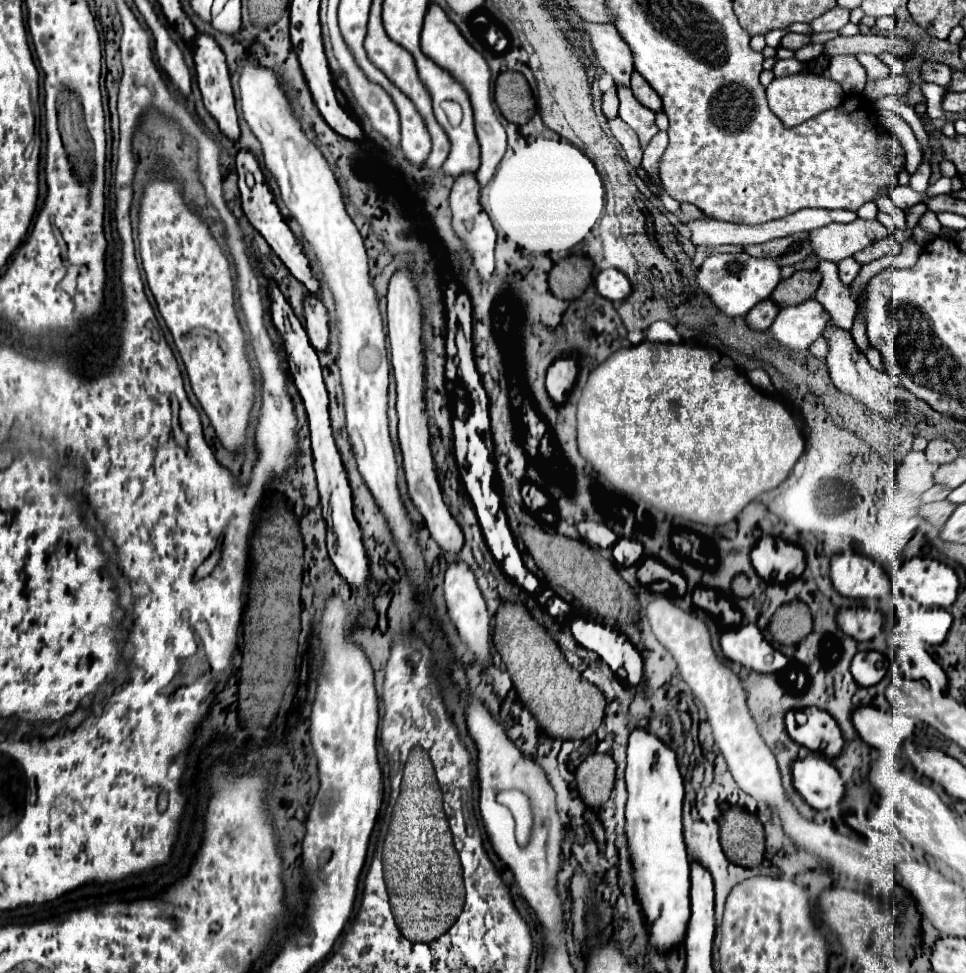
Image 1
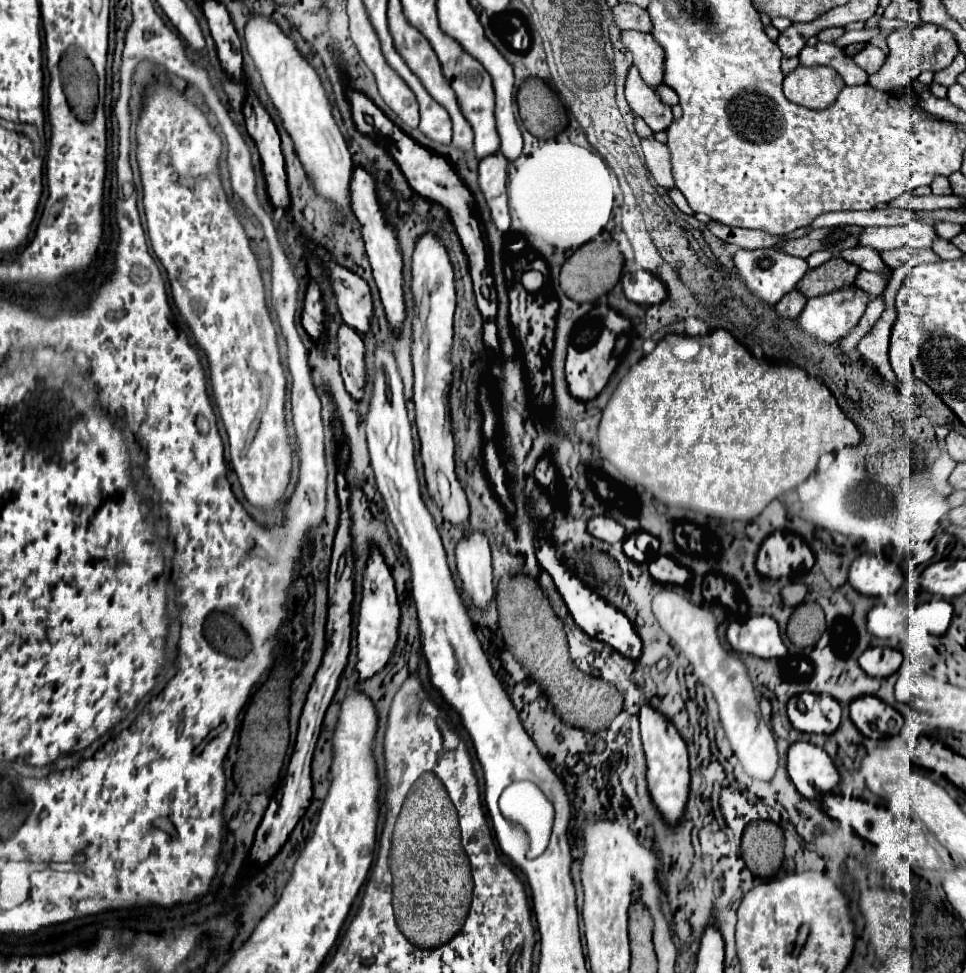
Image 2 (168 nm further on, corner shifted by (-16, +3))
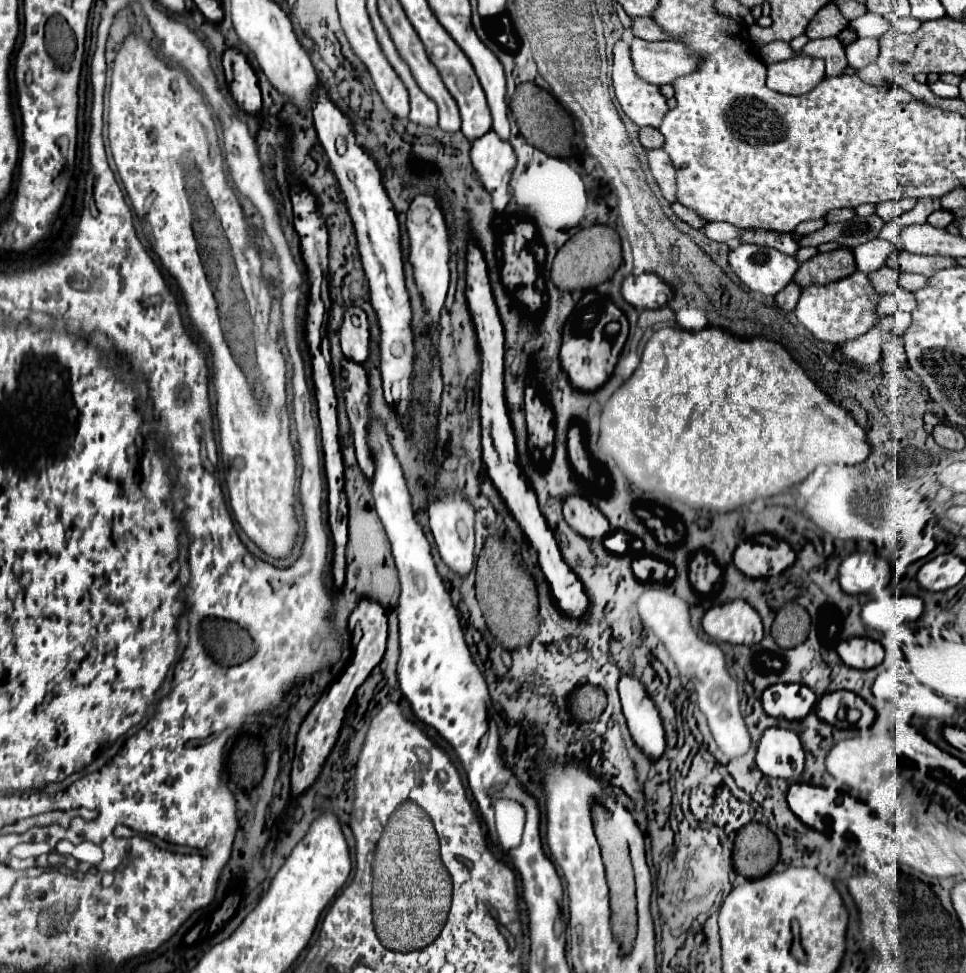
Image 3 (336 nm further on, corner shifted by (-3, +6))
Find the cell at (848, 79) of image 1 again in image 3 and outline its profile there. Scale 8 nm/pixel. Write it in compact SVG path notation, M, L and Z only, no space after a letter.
M859 38L847 46L847 60L849 66L855 70L865 68L867 64L875 62L879 56L879 40L877 38Z

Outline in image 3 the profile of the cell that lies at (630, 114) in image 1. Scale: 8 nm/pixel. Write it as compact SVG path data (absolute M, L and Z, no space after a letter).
M619 40L613 46L613 86L615 86L615 94L617 100L623 108L623 112L637 124L637 126L651 126L651 128L659 128L663 116L667 114L669 106L667 106L667 98L659 92L659 86L643 82L635 70L633 70L633 62L631 62L631 50L629 44L625 40Z

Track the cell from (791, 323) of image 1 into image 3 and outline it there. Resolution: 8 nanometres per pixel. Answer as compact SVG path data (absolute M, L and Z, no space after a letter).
M855 272L843 280L825 284L825 286L809 286L803 290L799 304L795 308L797 320L817 338L829 344L845 344L849 340L855 340L863 336L867 330L871 330L879 316L875 314L879 292L871 286L871 280L865 272Z

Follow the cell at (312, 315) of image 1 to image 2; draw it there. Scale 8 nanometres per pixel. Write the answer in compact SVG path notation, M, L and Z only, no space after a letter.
M342 323L338 329L338 357L340 357L340 371L348 393L354 399L362 399L364 387L364 343L356 329Z

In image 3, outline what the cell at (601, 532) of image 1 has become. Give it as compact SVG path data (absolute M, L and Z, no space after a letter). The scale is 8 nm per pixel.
M571 494L563 500L565 522L583 538L605 538L609 534L609 522L595 504L579 494Z

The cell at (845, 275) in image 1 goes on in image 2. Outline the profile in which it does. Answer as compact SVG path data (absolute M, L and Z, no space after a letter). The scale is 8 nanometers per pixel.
M860 269L860 273L856 275L854 285L856 285L858 289L862 289L864 293L870 293L872 297L880 297L882 291L884 291L886 285L888 285L888 277L882 275L882 273L872 273L872 271Z

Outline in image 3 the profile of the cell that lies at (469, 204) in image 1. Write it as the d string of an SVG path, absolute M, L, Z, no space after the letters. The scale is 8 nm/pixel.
M489 130L473 142L471 160L485 188L493 196L495 210L505 210L509 204L509 180L517 164L513 146Z

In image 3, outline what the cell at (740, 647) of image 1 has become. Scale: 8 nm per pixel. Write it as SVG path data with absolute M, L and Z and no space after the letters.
M731 600L709 608L701 618L701 628L715 642L755 644L763 640L761 618L745 600Z

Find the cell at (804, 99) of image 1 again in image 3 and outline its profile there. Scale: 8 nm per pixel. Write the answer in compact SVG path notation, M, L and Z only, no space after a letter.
M805 54L767 66L767 86L781 94L799 96L813 90L825 78L825 62Z

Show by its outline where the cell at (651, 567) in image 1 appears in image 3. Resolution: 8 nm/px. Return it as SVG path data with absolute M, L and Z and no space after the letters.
M651 556L633 560L633 574L641 582L663 582L667 576L667 570L669 570L669 564Z

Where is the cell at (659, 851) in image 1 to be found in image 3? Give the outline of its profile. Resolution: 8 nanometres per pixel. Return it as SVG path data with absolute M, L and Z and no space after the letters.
M621 674L619 696L635 744L645 754L653 756L653 760L657 760L665 750L665 734L663 734L659 710L649 698L645 686L637 678L629 674Z

